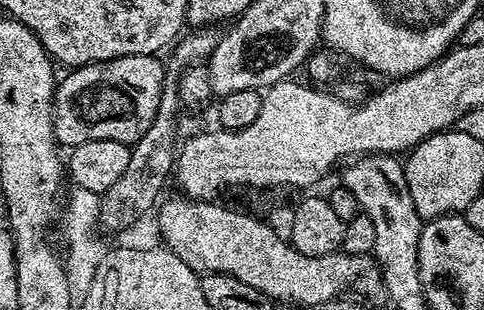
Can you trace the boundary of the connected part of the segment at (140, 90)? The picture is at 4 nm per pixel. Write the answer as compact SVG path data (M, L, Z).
M126 55L113 61L99 61L93 65L82 65L59 78L56 93L52 96L52 129L57 142L64 147L75 147L90 143L94 139L110 139L131 146L154 123L158 103L164 86L165 62L156 55Z

